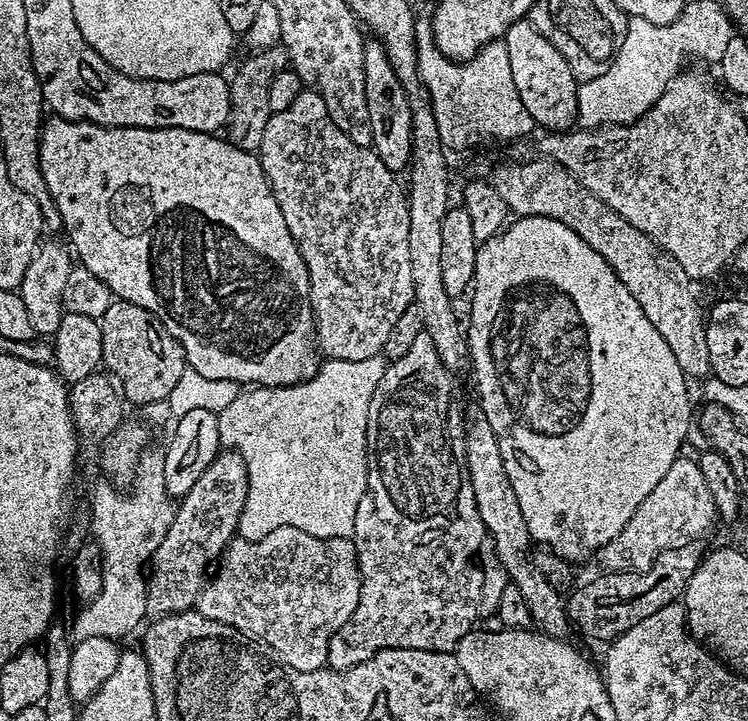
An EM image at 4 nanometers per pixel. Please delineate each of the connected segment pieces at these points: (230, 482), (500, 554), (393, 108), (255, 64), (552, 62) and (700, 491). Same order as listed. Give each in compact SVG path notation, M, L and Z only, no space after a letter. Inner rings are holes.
M224 450L210 462L206 470L203 470L202 476L198 478L198 482L194 483L189 492L180 497L176 504L174 522L170 526L170 530L166 530L166 538L162 538L162 546L158 546L158 550L152 555L150 561L150 579L147 581L148 593L146 594L149 617L169 616L197 607L204 585L209 581L214 565L223 556L228 543L237 535L242 506L246 502L247 493L246 462L236 451Z
M472 406L466 412L464 449L470 486L474 486L474 502L478 502L478 514L484 523L485 533L490 537L491 543L492 540L496 543L496 560L500 563L501 570L508 572L507 579L518 586L518 590L522 590L522 598L526 598L526 606L530 606L533 625L545 636L567 637L570 621L565 597L554 590L534 566L534 541L526 526L526 518L522 518L518 494L514 494L514 486L510 486L510 477L506 475L502 450L498 450L498 438L494 438L494 430L490 430L490 422L486 422L486 414L478 406Z
M372 38L364 46L364 73L366 74L366 107L370 110L370 130L372 131L372 151L382 158L382 162L390 171L400 174L409 167L412 158L412 111L408 105L408 95L404 92L402 82L398 82L398 74L394 74L394 66L390 66L390 58L379 40Z
M278 43L272 48L253 51L236 68L236 73L228 80L230 90L230 114L226 125L226 139L235 148L255 153L262 142L262 134L266 134L266 122L270 122L270 82L278 70L289 67L288 52L283 44ZM228 132L228 133L227 133Z
M527 19L509 26L502 39L510 54L510 74L514 74L514 86L533 121L548 132L569 131L578 120L578 81L566 58L562 58L556 47L542 38L542 34L538 34L538 30Z
M678 458L673 462L670 470L666 470L662 482L658 482L658 486L654 486L654 490L650 490L650 494L646 494L642 506L638 506L638 510L634 510L630 522L626 522L626 526L616 538L606 542L606 546L600 548L598 561L600 560L602 566L600 568L604 572L636 571L644 573L662 551L685 545L688 541L699 541L702 537L700 535L712 523L717 523L718 517L714 498L710 496L710 491L707 489L705 479L702 478L702 472L699 470L697 461L692 458L691 460L684 459Z

